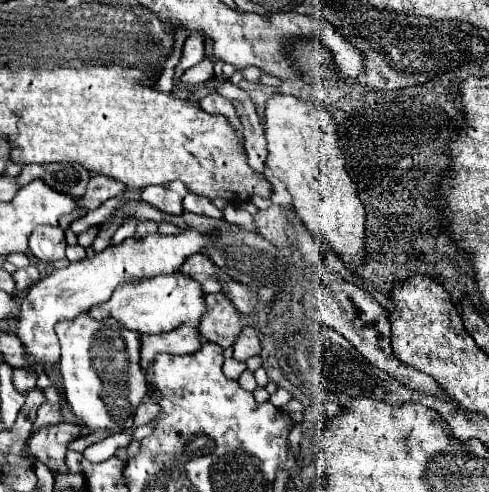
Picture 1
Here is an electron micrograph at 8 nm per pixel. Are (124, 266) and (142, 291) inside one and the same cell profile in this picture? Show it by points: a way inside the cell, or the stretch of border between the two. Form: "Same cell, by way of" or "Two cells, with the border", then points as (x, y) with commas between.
Two cells, with the border (88, 311), (94, 306), (99, 306), (102, 302), (109, 300), (114, 290), (117, 290), (120, 286), (141, 282), (143, 279), (173, 274), (178, 271)

